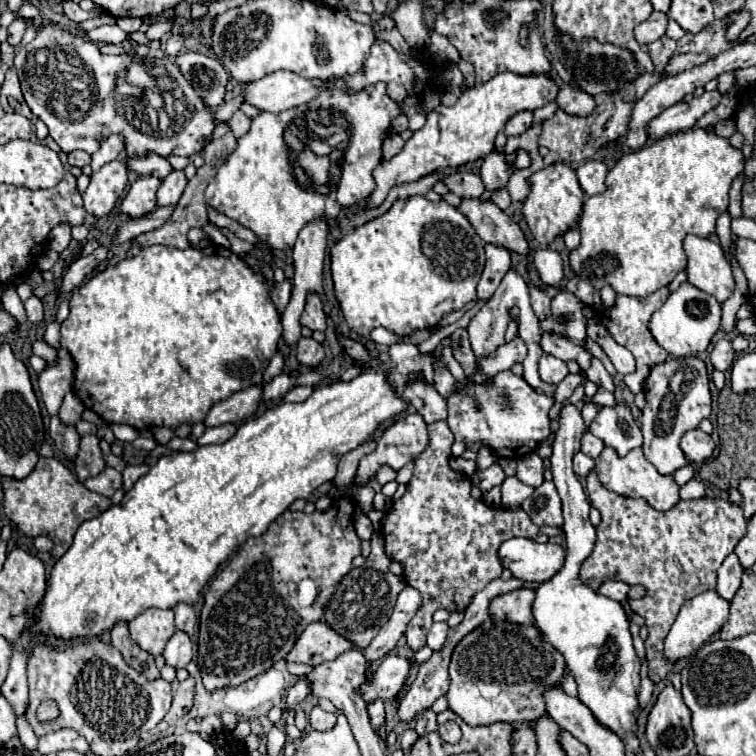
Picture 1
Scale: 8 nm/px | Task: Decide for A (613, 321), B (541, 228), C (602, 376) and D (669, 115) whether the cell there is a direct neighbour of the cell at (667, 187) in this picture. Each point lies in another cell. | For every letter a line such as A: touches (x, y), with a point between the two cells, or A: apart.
A: touches (643, 296)
B: touches (580, 211)
C: apart
D: touches (669, 134)

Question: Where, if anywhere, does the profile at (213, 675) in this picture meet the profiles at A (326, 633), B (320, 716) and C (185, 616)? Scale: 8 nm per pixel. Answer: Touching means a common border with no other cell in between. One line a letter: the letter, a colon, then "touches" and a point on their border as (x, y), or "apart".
A: touches (300, 634)
B: apart
C: touches (197, 622)

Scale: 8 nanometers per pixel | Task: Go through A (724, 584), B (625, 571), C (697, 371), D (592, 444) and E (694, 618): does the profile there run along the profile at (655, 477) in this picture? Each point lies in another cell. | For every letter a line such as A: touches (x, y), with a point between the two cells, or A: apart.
A: apart
B: touches (632, 497)
C: touches (652, 463)
D: touches (600, 453)
E: apart

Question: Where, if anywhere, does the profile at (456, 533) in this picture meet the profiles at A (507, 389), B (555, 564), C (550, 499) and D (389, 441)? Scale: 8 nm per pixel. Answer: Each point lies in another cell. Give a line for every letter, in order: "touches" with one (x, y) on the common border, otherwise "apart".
A: touches (450, 430)
B: touches (505, 540)
C: touches (537, 524)
D: touches (427, 444)

